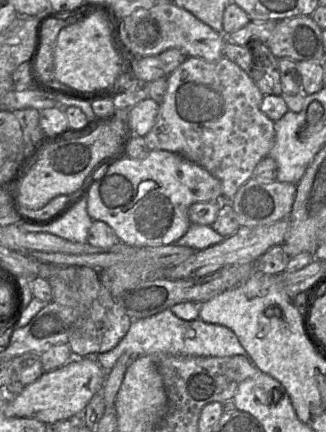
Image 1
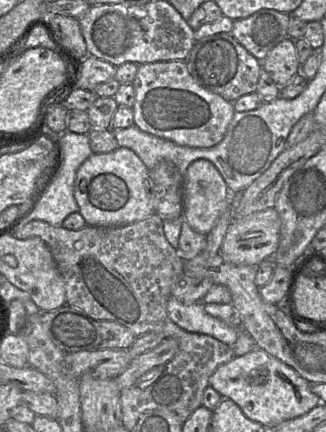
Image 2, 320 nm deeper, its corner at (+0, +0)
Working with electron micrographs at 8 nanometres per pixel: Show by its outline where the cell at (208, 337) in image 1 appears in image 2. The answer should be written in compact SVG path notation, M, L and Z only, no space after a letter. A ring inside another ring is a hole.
M170 296L166 309L169 318L185 331L209 335L230 347L235 345L237 329L206 313L201 302L186 305Z

